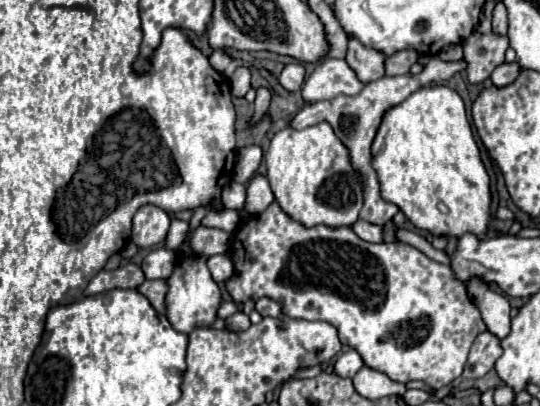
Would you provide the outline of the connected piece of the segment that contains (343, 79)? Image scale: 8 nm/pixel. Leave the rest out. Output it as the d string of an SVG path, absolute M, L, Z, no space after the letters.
M328 58L322 60L310 74L310 78L304 82L302 96L306 102L332 100L338 94L356 96L362 92L362 86L366 84L354 78L354 70L350 70L350 64L346 60Z

